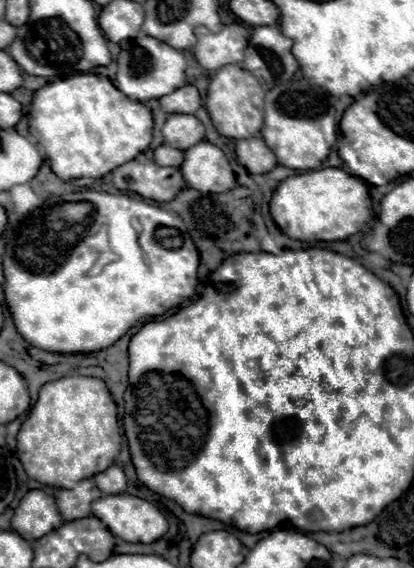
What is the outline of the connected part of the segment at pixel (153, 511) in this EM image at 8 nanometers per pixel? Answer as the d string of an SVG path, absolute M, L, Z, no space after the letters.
M120 493L120 495L106 495L100 497L92 503L92 513L120 539L130 541L130 543L154 543L156 539L160 539L166 531L168 531L168 521L166 517L160 513L158 507L154 507L152 503L140 499L140 497L132 497L128 493Z

